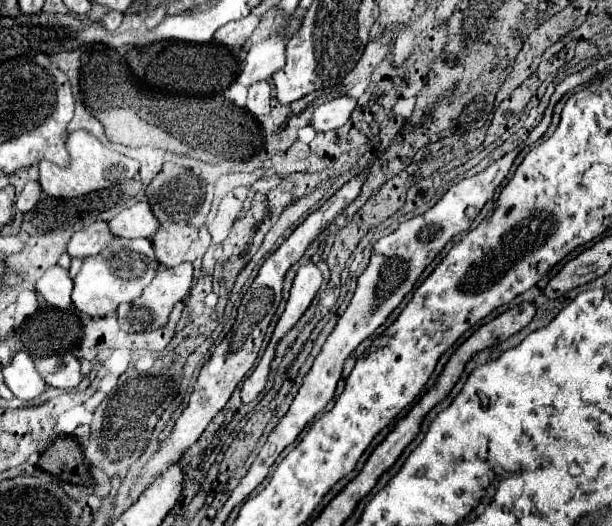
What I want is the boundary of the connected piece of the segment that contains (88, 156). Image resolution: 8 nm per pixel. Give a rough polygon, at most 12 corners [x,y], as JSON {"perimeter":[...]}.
{"perimeter":[[89,131],[67,139],[71,165],[41,161],[51,197],[81,197],[129,181],[139,161]]}

